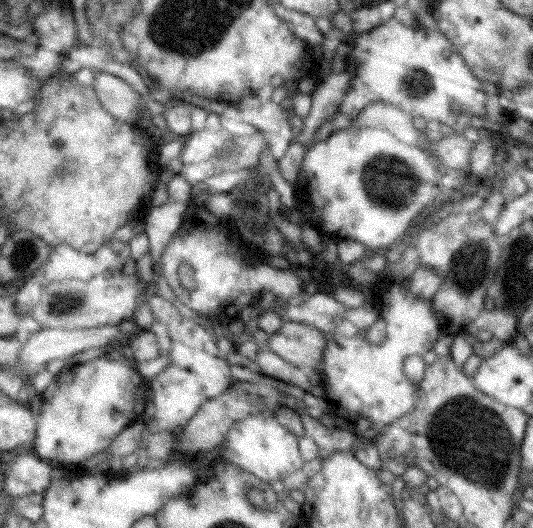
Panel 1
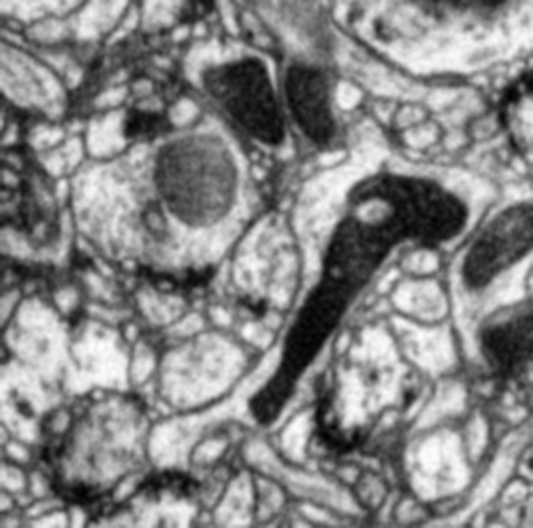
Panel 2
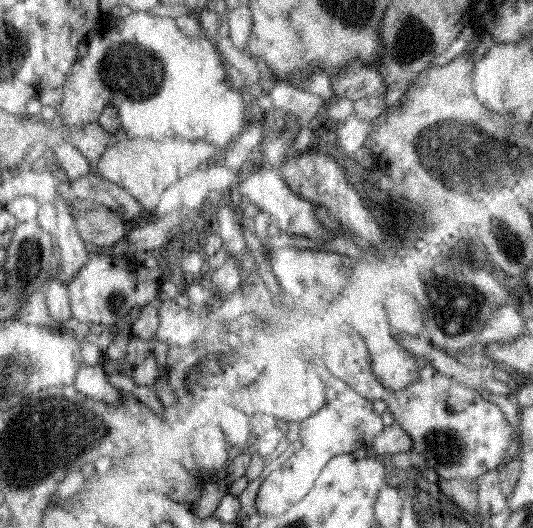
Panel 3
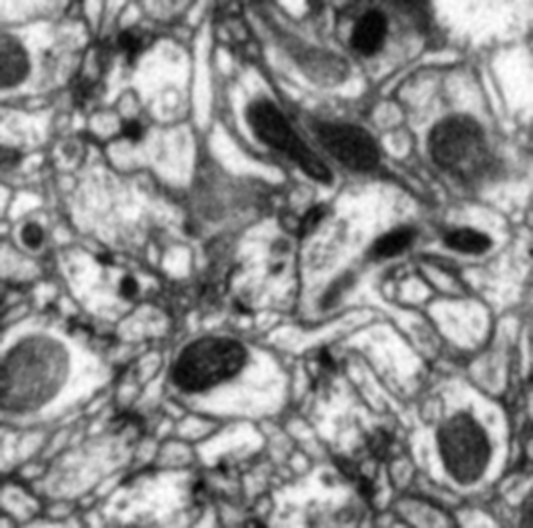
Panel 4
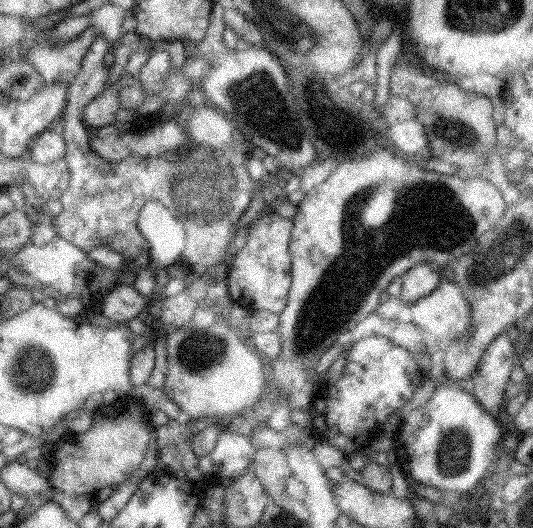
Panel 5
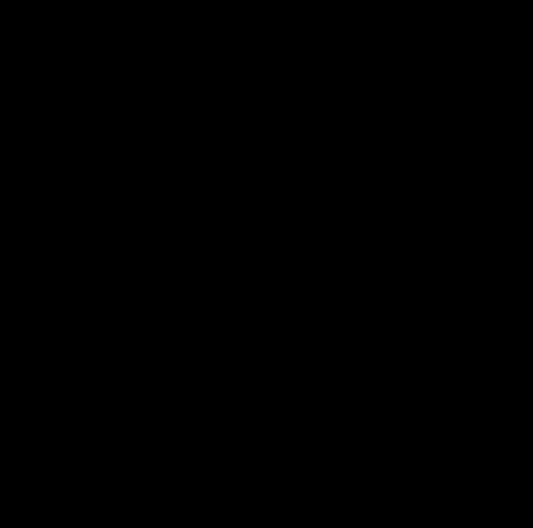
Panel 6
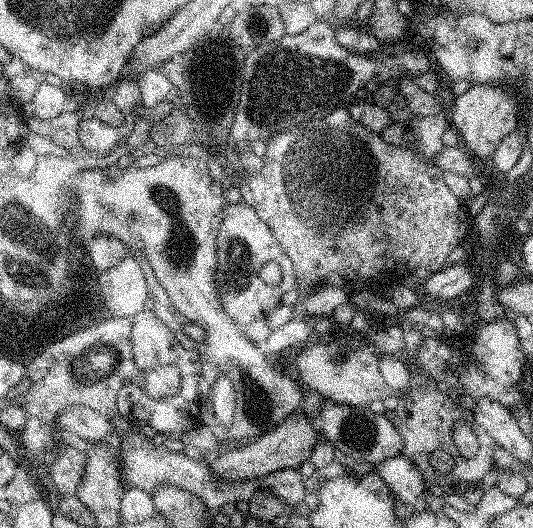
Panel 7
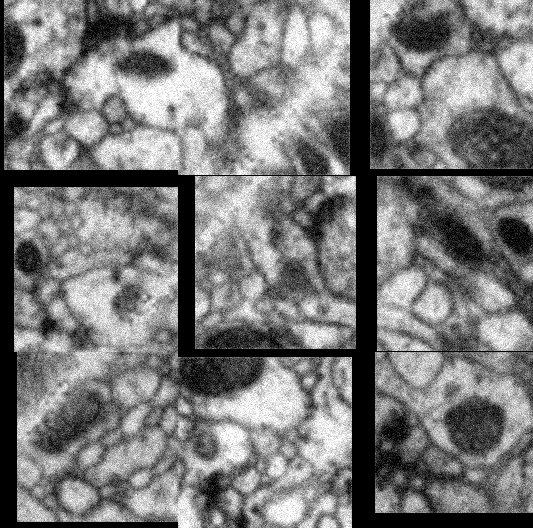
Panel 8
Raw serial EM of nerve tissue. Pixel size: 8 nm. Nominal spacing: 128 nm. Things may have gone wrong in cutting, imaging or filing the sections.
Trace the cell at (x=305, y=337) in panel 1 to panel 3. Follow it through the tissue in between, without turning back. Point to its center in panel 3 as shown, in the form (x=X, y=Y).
(x=177, y=327)

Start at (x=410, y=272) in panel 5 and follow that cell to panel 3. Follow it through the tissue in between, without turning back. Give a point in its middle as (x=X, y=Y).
(x=404, y=314)

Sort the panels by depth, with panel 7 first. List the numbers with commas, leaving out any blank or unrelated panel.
7, 2, 5, 4, 8, 3, 1

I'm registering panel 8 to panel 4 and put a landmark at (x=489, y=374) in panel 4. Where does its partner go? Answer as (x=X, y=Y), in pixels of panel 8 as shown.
(x=508, y=358)

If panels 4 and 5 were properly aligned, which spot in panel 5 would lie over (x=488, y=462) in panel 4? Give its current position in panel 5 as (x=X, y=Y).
(x=482, y=458)

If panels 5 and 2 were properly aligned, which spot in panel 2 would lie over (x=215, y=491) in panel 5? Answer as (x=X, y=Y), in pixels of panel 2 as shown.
(x=211, y=495)

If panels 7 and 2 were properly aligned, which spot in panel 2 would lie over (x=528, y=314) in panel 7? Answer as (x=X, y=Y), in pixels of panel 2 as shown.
(x=0, y=305)

